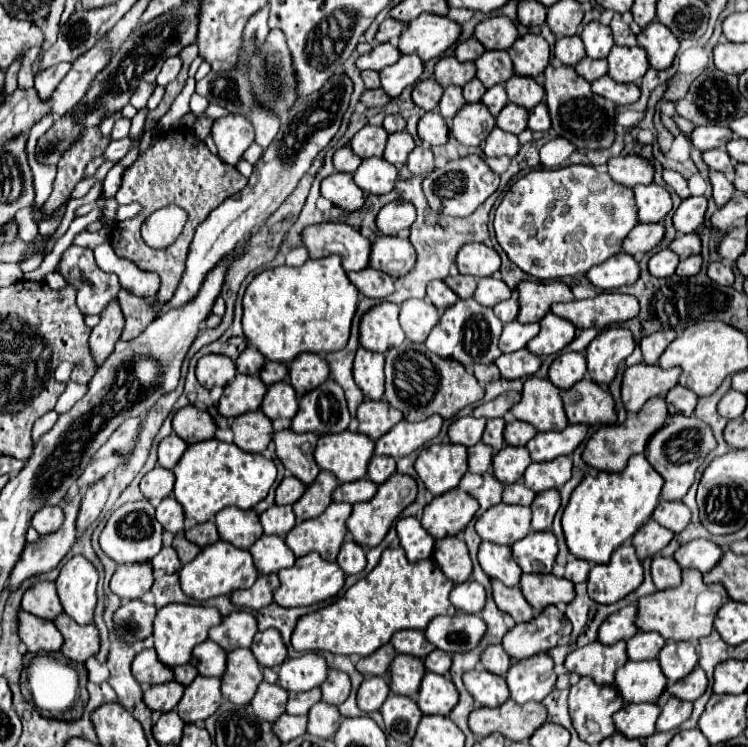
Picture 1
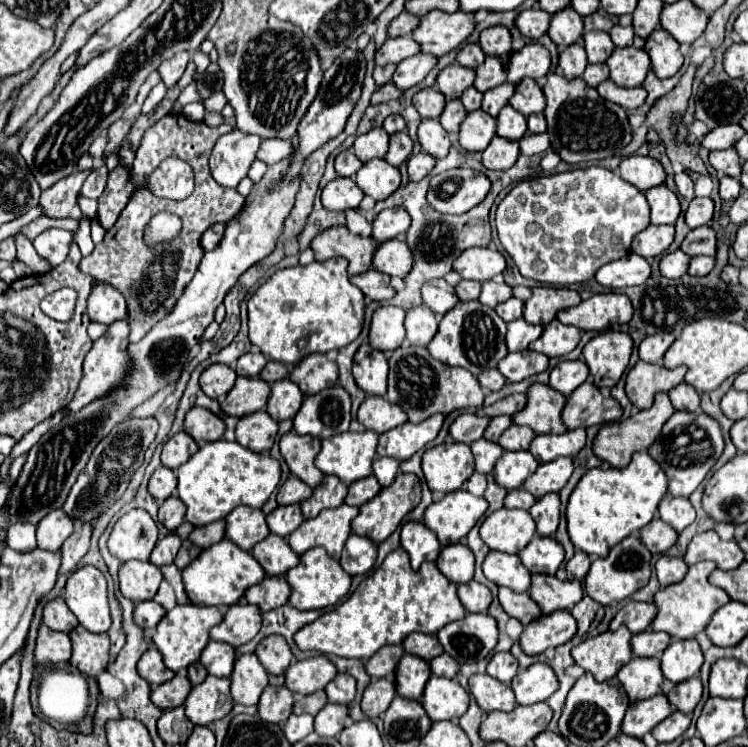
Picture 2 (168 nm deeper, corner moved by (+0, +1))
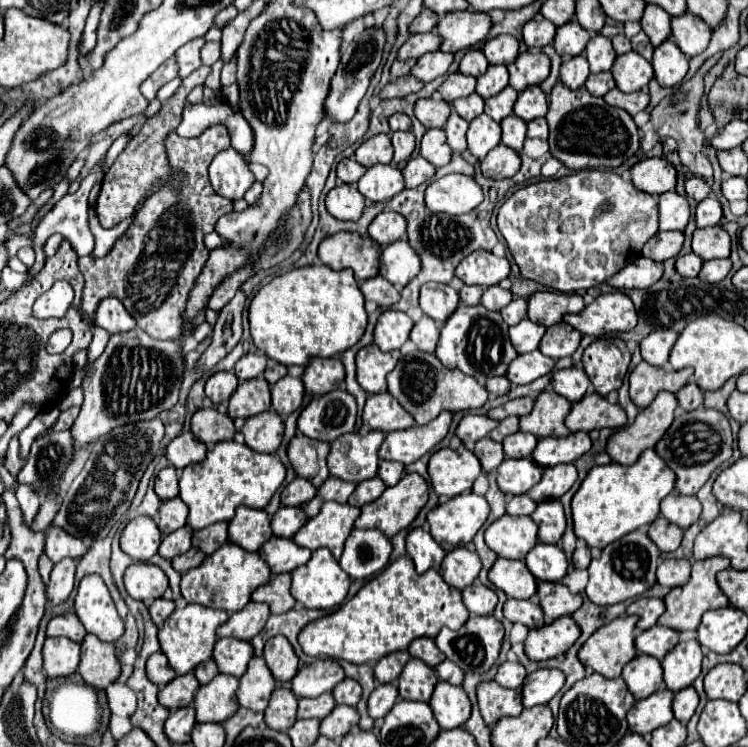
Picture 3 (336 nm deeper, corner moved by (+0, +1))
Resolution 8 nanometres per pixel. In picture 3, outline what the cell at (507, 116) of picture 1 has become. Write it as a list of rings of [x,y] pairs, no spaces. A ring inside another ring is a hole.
[[[508,115],[500,125],[502,125],[502,143],[520,153],[526,139],[526,123],[516,115]]]

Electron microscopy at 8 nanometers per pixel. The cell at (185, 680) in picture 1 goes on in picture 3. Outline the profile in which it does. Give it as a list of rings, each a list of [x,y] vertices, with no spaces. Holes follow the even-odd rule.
[[[208,659],[208,663],[200,663],[200,667],[196,667],[194,675],[200,681],[200,685],[206,685],[218,675],[218,667],[216,667],[216,663],[212,663],[212,659]]]

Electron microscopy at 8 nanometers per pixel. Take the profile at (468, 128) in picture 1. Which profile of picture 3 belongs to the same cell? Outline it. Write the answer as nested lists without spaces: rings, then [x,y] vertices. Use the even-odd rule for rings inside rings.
[[[488,115],[476,117],[468,127],[468,151],[482,161],[488,151],[492,151],[500,143],[500,125]]]

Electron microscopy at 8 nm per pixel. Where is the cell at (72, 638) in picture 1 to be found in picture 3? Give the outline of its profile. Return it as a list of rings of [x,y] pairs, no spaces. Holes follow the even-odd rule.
[[[86,635],[78,673],[86,685],[94,689],[106,689],[110,683],[114,683],[120,677],[120,663],[114,645],[100,643],[96,635]]]

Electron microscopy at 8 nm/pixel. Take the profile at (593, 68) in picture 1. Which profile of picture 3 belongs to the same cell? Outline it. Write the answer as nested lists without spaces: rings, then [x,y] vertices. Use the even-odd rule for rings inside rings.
[[[604,71],[600,75],[590,75],[588,81],[586,81],[586,89],[594,95],[594,97],[604,97],[610,89],[614,89],[616,83],[614,83],[614,77],[612,73]]]

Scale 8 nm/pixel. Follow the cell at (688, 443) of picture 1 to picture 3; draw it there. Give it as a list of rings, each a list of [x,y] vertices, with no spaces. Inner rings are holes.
[[[698,407],[680,413],[664,437],[656,445],[656,453],[676,473],[676,491],[682,495],[696,495],[696,491],[710,479],[710,475],[732,457],[732,431],[728,417],[716,409]]]

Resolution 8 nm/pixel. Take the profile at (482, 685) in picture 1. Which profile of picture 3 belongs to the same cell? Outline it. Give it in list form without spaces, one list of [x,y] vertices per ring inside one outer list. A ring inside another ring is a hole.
[[[488,681],[478,687],[478,705],[488,727],[494,727],[500,717],[516,717],[524,709],[520,691],[504,689],[496,681]]]

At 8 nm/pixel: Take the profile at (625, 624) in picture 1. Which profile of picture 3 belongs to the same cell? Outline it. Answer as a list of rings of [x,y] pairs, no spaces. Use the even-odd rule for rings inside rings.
[[[640,597],[638,601],[634,601],[628,611],[628,615],[638,615],[640,621],[638,621],[638,629],[644,631],[644,629],[650,629],[652,625],[658,623],[658,617],[664,613],[664,601],[662,599],[656,599],[656,597]]]

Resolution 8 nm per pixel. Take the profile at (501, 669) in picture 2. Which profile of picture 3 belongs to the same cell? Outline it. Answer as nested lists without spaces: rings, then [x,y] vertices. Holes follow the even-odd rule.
[[[506,661],[498,667],[494,681],[502,687],[508,687],[508,689],[520,689],[524,683],[524,677],[526,677],[526,671],[518,661],[514,661],[514,663]]]

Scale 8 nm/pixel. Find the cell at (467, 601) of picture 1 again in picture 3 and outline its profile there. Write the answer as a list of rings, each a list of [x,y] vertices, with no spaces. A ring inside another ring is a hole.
[[[474,583],[470,587],[466,587],[462,591],[462,597],[464,597],[464,605],[466,609],[472,613],[472,615],[492,615],[496,603],[498,603],[498,597],[496,593],[482,585],[482,583]]]

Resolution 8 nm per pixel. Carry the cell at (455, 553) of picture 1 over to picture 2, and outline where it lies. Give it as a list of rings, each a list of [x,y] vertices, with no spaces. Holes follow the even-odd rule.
[[[464,543],[446,545],[440,551],[436,565],[442,571],[442,575],[446,575],[456,585],[468,583],[474,577],[474,555]]]

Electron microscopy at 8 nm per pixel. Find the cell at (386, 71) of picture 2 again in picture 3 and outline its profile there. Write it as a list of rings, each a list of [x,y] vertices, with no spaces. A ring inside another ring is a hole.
[[[408,59],[408,61],[394,61],[392,69],[390,69],[390,77],[392,79],[398,79],[398,77],[404,77],[410,73],[410,69],[414,67],[416,59]]]

